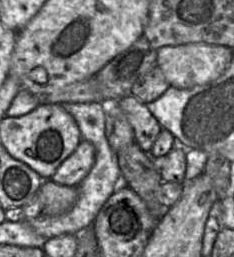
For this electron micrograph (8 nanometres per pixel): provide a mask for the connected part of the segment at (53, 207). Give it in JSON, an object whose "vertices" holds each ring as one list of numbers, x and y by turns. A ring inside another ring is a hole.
{"vertices":[[44,180,39,197,43,205,43,213,49,216,62,214,72,208,77,199,77,189,74,186,63,186,52,180]]}

